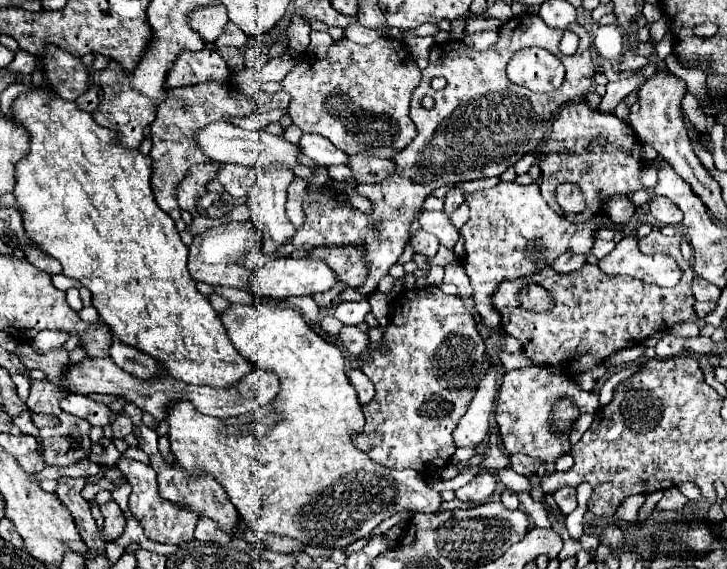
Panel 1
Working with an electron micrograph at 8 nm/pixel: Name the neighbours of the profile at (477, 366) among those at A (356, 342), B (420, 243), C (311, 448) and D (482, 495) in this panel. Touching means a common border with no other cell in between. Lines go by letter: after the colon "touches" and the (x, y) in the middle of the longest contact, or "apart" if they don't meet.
A: touches (362, 351)
B: apart
C: touches (360, 431)
D: apart

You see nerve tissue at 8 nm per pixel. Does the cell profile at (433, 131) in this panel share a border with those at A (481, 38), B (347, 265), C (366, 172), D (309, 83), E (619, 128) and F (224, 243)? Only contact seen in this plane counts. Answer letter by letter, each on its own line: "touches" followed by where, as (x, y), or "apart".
A: touches (483, 50)
B: touches (349, 244)
C: touches (384, 179)
D: touches (411, 118)
E: touches (559, 109)
F: touches (245, 256)

